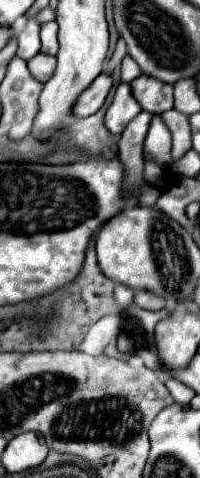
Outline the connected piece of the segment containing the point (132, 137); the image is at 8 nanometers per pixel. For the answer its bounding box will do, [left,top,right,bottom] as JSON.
[119,111,153,195]

